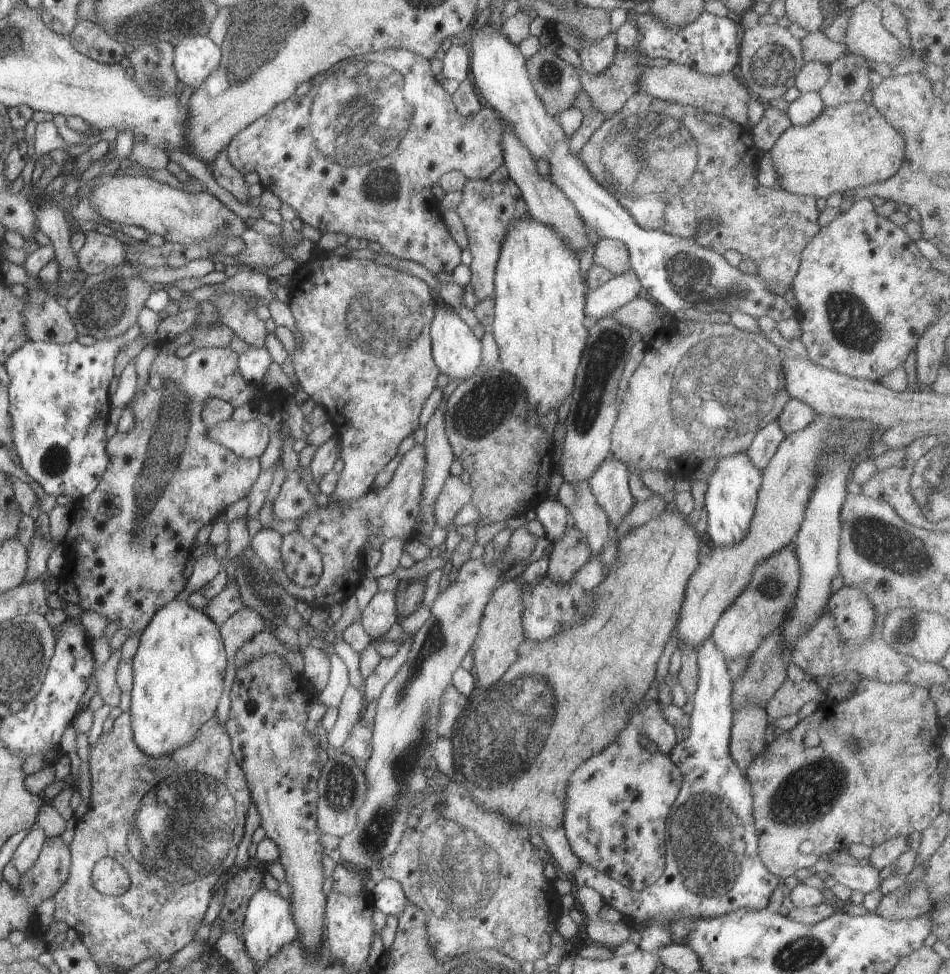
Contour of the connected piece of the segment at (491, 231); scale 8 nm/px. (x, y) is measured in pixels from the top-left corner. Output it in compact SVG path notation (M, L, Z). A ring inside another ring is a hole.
M508 177L502 181L493 179L468 179L462 188L462 200L456 211L466 228L468 235L468 248L472 252L470 271L472 286L475 296L481 301L494 296L494 276L496 264L500 257L500 248L506 238L508 226L514 218L529 216L526 204L522 199L520 190Z

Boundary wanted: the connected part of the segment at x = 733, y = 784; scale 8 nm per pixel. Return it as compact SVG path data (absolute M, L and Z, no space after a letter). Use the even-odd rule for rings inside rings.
M712 637L708 638L700 648L697 650L697 660L698 660L698 669L700 670L700 678L698 678L698 688L694 695L690 697L690 701L692 702L694 708L692 710L692 714L690 717L690 736L686 738L686 740L682 740L682 742L678 742L674 749L669 753L669 758L674 762L674 766L676 766L680 770L680 774L682 774L682 787L680 788L680 793L676 798L676 801L672 804L672 809L670 810L670 814L668 814L668 819L666 822L666 832L668 835L668 840L666 840L665 845L665 868L664 872L662 872L662 876L652 884L652 886L648 886L646 889L642 891L634 891L629 887L623 886L620 882L613 880L610 876L604 874L604 872L600 872L600 870L595 870L590 866L590 864L586 864L586 862L582 862L580 860L580 868L574 872L574 875L571 877L572 883L576 887L590 887L594 888L604 898L605 904L608 906L612 906L616 908L623 917L628 918L630 922L632 922L635 928L640 928L640 932L638 932L641 936L640 942L638 943L638 949L642 951L647 951L650 953L655 953L662 948L662 946L666 946L666 944L676 944L674 942L674 938L672 938L672 934L670 934L670 924L672 922L676 922L676 920L680 920L680 918L718 918L718 916L724 916L724 914L730 914L732 912L736 912L736 910L740 910L740 908L750 908L750 910L762 910L768 907L770 896L774 894L774 890L780 886L780 878L774 876L774 874L770 874L770 872L762 863L760 856L758 854L758 836L757 831L754 824L753 818L753 797L751 792L750 782L747 780L745 773L740 770L738 764L731 758L729 752L729 742L731 740L731 729L733 724L733 712L735 708L732 708L732 692L733 692L733 681L732 676L730 676L730 670L728 670L727 662L724 660L724 654L716 648L716 644L714 644L714 640Z

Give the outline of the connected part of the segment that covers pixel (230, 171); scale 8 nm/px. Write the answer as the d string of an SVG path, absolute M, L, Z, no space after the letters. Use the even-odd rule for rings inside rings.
M226 149L222 150L212 160L208 168L211 169L214 179L220 187L230 192L238 202L248 205L250 198L250 194L248 193L249 185L242 174L238 173L238 170L230 163Z

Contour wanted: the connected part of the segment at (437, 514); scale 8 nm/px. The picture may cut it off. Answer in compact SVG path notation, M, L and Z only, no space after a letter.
M450 476L434 502L432 514L436 518L436 526L449 530L458 512L472 502L472 492L471 486L464 484L458 476Z

